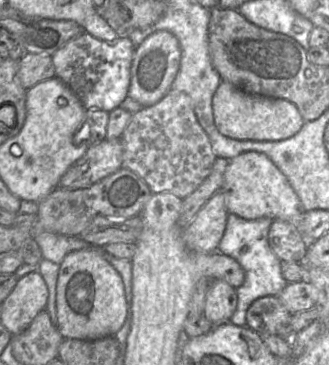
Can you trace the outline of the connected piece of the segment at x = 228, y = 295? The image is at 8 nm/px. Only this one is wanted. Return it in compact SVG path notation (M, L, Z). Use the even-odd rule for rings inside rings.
M221 279L213 280L206 293L204 315L214 326L230 322L237 301L237 293L233 286Z

